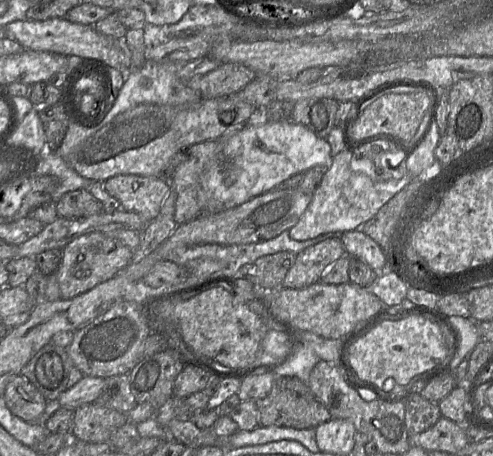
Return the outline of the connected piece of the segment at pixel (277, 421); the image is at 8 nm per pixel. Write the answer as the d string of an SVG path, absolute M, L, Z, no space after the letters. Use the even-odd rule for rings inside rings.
M276 376L269 394L255 401L259 411L259 426L316 428L332 418L328 409L315 397L307 381L294 376Z

